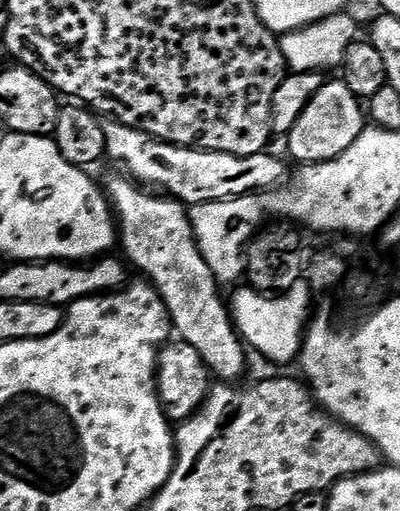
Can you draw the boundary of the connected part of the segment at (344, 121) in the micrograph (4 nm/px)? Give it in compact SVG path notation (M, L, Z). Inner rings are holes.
M329 79L318 90L318 94L310 98L310 106L298 114L298 122L294 122L294 126L287 132L288 152L296 159L297 165L333 160L354 146L354 138L362 134L365 126L366 112L361 97L355 96L343 79Z

